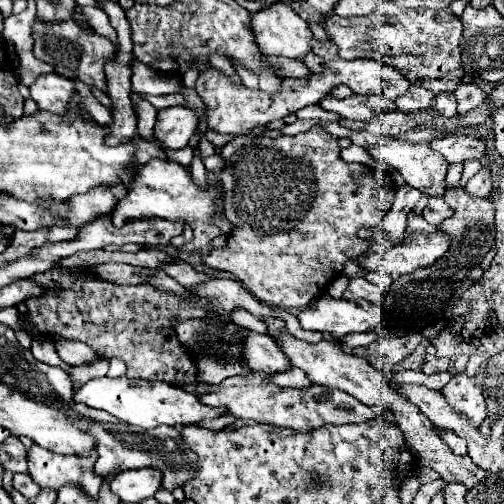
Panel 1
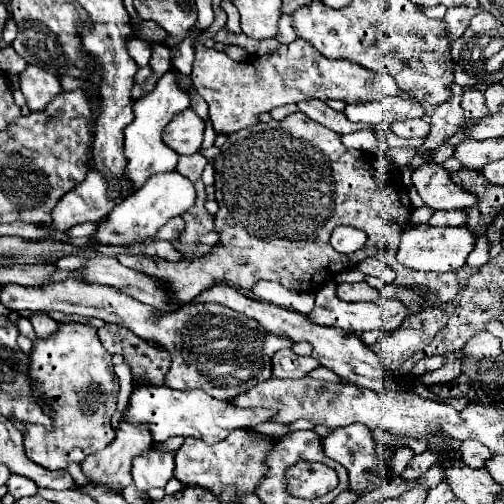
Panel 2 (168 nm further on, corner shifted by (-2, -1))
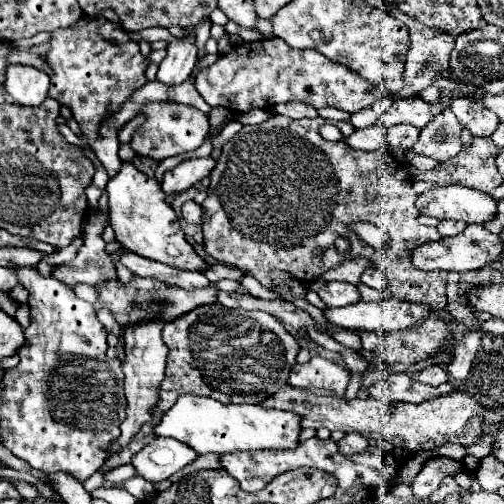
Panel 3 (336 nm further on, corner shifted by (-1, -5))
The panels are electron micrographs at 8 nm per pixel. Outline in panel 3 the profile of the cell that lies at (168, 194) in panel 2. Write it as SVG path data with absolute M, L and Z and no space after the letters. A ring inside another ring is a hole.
M211 157L183 161L181 165L177 165L175 169L171 169L163 175L161 189L167 197L175 197L181 191L187 191L191 185L199 183L203 177L207 177L213 167L215 167L215 161Z

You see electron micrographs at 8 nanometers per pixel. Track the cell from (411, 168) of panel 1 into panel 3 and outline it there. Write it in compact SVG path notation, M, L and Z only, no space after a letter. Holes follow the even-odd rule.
M451 185L451 187L433 187L427 191L427 197L417 197L417 209L423 215L437 219L459 219L465 223L483 223L497 213L497 203L491 195Z

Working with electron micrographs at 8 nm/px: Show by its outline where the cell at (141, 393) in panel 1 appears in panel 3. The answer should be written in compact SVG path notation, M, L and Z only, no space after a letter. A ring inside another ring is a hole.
M183 393L155 425L155 435L173 437L191 445L199 455L235 453L253 449L293 449L301 431L301 417L291 411L263 409L261 405L223 405L211 397Z

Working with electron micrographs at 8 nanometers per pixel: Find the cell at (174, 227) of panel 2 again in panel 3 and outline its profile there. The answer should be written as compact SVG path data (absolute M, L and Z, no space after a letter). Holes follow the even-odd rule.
M121 161L117 175L109 177L105 193L109 197L109 227L115 231L115 239L131 253L187 271L203 271L207 267L207 263L185 241L177 215L165 201L157 179L147 177L145 173L135 169L133 163Z

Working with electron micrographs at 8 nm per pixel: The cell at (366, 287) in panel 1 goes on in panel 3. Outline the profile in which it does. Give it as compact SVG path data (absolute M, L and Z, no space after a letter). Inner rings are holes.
M327 283L319 289L319 297L327 307L345 307L361 301L361 295L351 283Z

